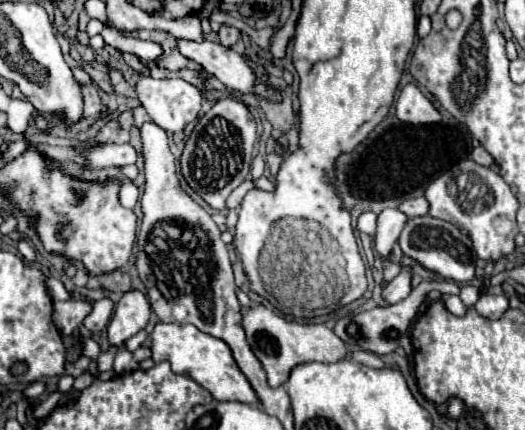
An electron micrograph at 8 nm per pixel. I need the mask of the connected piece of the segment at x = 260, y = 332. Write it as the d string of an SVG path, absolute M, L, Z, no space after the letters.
M252 306L250 310L244 312L242 326L246 330L248 342L252 352L258 356L262 362L266 374L268 374L268 384L272 388L282 386L292 368L306 364L306 362L324 362L324 364L334 364L340 362L348 356L346 344L334 334L324 324L298 324L298 322L286 322L282 316L274 314L274 310L268 310L266 306Z

